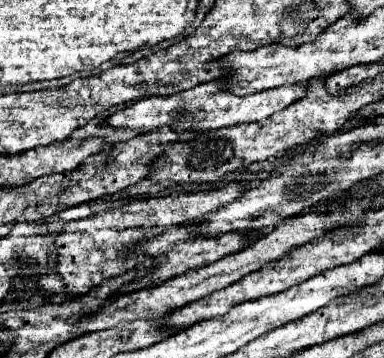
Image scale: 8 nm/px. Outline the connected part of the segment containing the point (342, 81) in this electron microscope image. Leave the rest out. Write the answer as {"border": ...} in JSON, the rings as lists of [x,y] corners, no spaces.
{"border":[[[330,76],[326,80],[326,86],[330,92],[336,92],[336,90],[344,90],[348,86],[354,86],[354,76]]]}

